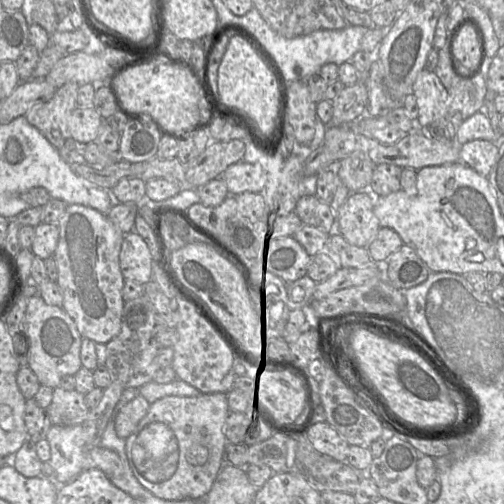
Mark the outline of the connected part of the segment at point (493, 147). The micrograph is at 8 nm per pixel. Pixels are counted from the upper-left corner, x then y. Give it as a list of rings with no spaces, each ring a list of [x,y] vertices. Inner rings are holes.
[[[471,140],[460,146],[457,161],[486,177],[495,163],[498,150],[498,141]]]

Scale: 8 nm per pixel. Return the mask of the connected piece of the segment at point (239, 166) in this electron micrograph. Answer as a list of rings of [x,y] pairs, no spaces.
[[[244,161],[231,164],[218,178],[224,182],[229,194],[259,193],[265,185],[265,176],[261,167]]]

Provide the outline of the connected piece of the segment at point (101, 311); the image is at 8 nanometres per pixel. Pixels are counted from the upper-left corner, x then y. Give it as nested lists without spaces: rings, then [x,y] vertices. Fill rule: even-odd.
[[[68,204],[64,214],[57,222],[59,239],[52,258],[57,266],[57,279],[62,295],[62,308],[71,317],[82,338],[106,344],[120,331],[124,320],[124,303],[127,299],[123,290],[126,279],[120,267],[120,251],[124,233],[117,228],[106,214],[91,207]]]

